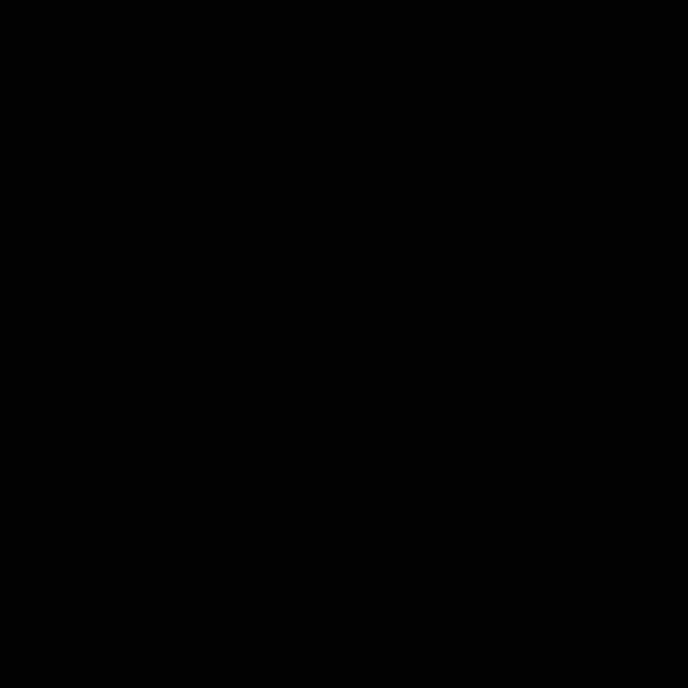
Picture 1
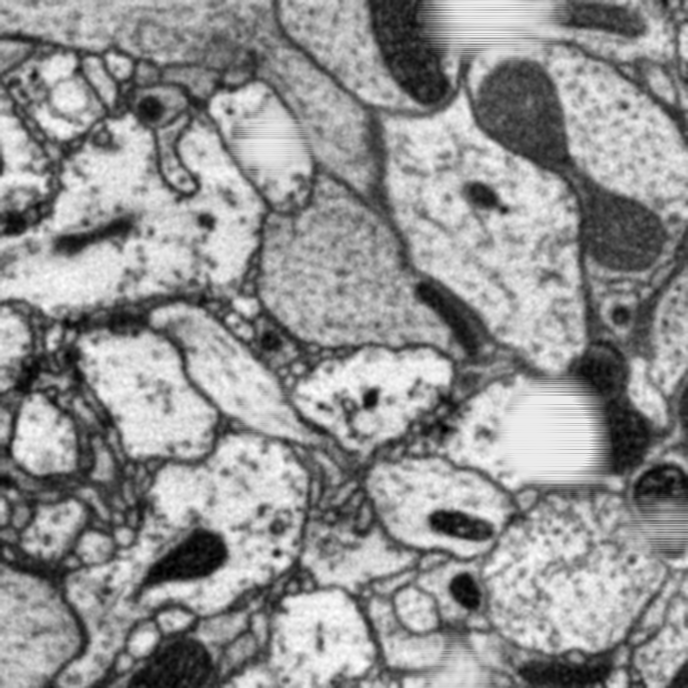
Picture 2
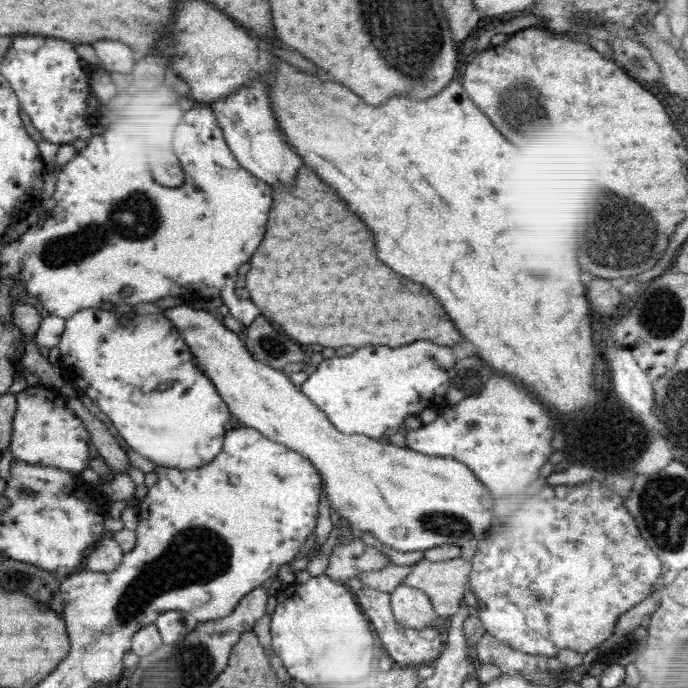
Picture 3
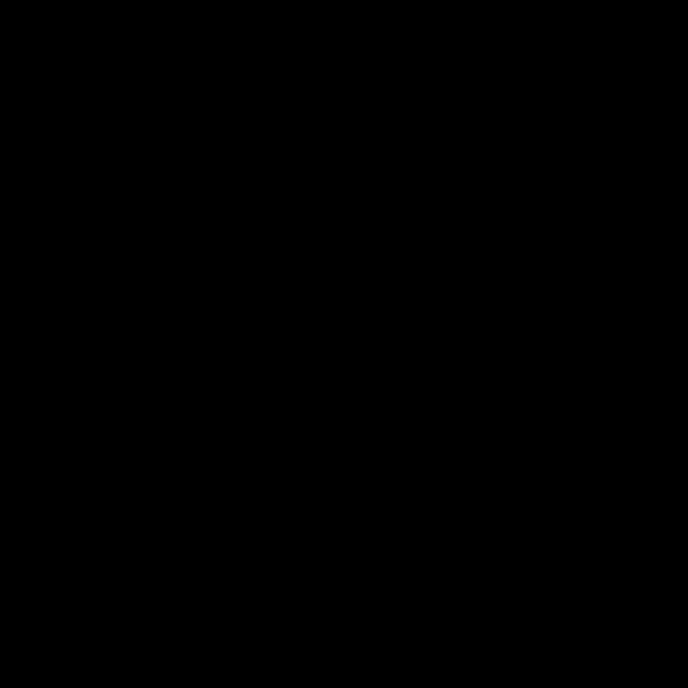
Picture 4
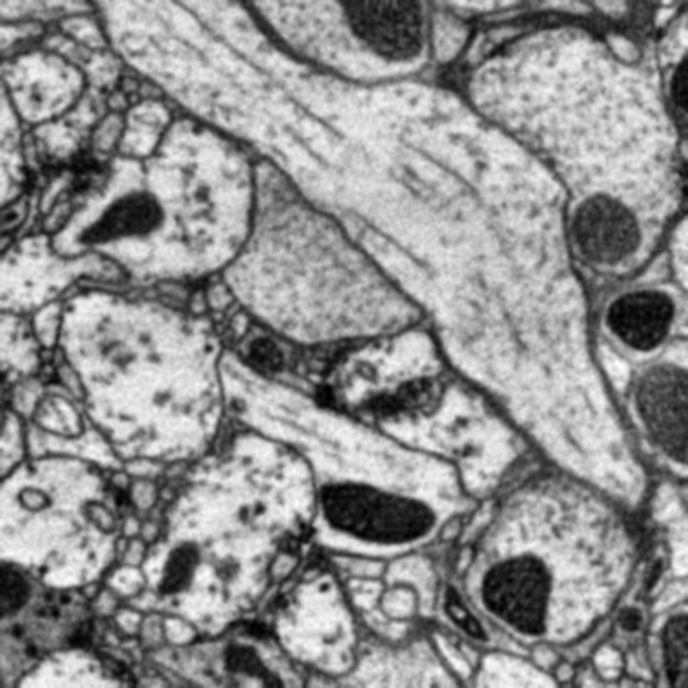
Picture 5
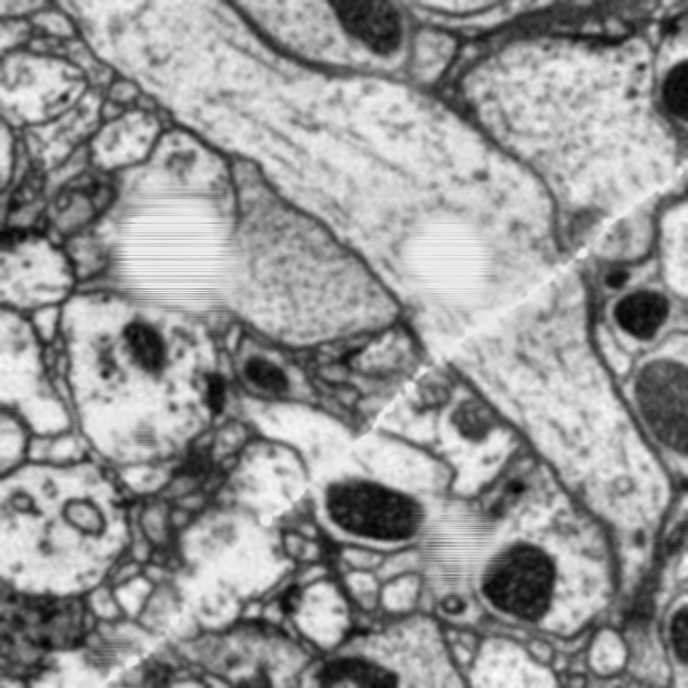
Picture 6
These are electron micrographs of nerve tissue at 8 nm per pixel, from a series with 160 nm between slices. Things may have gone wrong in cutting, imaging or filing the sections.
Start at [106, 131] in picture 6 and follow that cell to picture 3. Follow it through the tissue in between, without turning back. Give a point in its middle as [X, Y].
[166, 169]

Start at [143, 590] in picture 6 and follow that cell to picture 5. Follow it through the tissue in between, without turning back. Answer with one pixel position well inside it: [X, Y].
[125, 581]

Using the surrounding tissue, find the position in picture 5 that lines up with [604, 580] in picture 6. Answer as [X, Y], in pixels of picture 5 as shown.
[599, 585]

